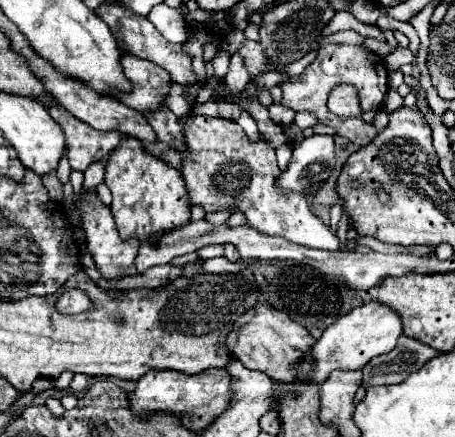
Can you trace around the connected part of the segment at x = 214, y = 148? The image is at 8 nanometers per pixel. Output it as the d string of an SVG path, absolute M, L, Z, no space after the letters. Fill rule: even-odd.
M196 115L184 127L184 145L186 145L186 149L180 153L182 155L182 177L186 181L190 205L198 205L206 213L236 207L236 211L246 215L246 225L250 225L252 229L258 229L260 233L278 235L292 243L314 247L314 249L328 249L328 251L340 249L338 237L332 235L330 229L316 215L312 215L306 195L282 193L276 187L274 181L280 173L280 167L276 163L276 149L272 149L272 145L264 137L260 137L258 141L250 141L248 135L244 133L244 129L236 121L222 119L222 117Z

